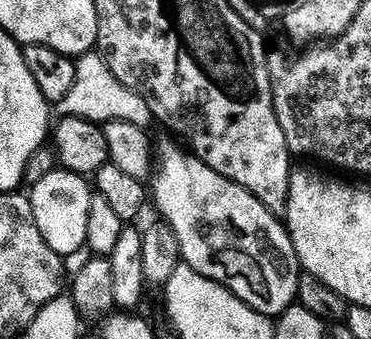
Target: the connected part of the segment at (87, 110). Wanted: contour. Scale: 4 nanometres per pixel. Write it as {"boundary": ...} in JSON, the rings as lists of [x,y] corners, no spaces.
{"boundary":[[[91,51],[76,59],[76,76],[73,87],[69,94],[57,104],[57,112],[60,117],[71,117],[87,119],[102,125],[111,121],[125,121],[133,124],[137,128],[152,125],[153,119],[149,104],[137,96],[137,92],[132,87],[127,87],[109,71],[109,66],[105,64],[103,55],[98,51]]]}

